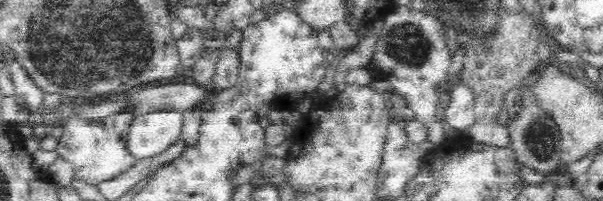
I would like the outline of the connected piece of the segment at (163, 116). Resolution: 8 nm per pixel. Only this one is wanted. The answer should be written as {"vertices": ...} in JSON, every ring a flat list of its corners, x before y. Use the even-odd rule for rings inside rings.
{"vertices":[[156,111,138,114,128,129,127,147,136,161,162,154,180,140,182,112]]}

